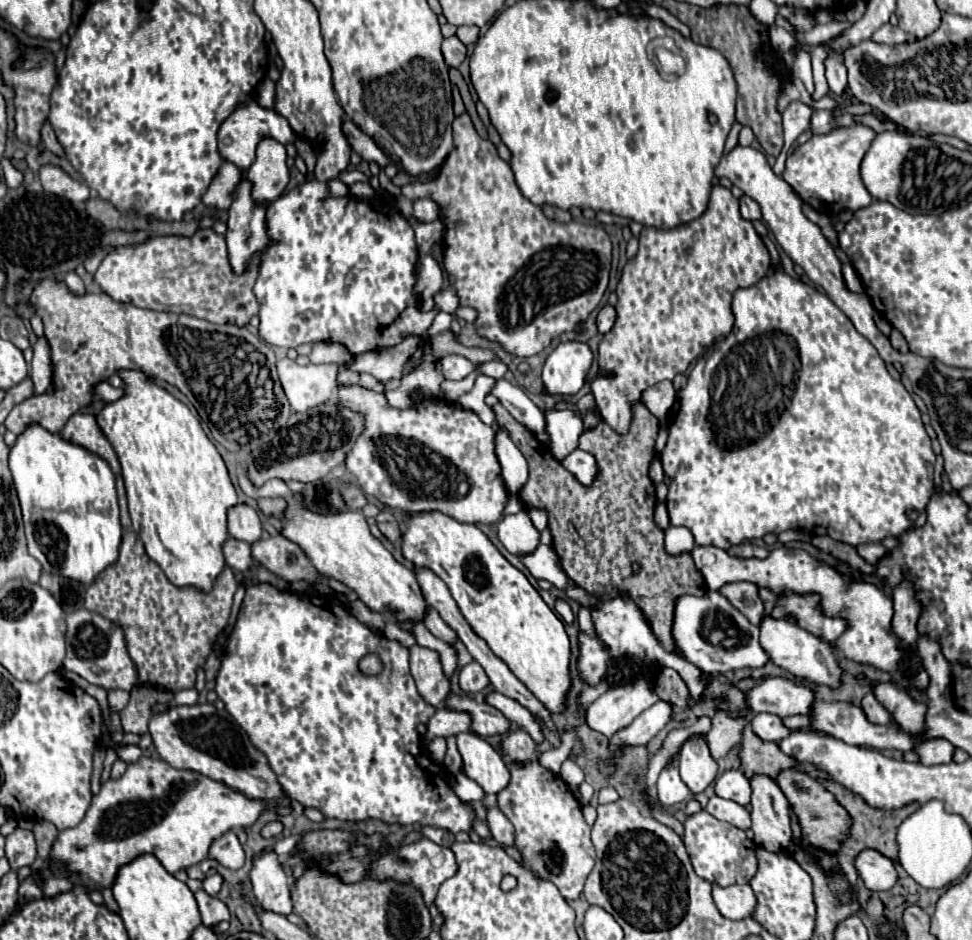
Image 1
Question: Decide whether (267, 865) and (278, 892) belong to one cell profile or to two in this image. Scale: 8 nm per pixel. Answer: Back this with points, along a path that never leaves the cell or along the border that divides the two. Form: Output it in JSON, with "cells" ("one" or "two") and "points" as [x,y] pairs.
{"cells":"one","points":[[271,879]]}

